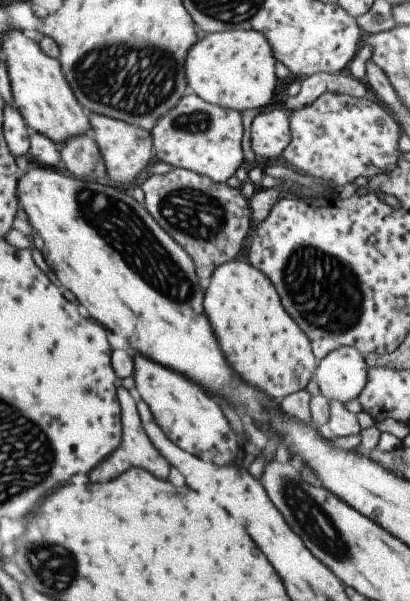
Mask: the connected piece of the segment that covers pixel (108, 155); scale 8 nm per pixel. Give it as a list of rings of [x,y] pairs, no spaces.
[[[86,112],[89,128],[93,132],[94,142],[97,144],[105,173],[114,182],[128,184],[135,176],[147,168],[150,163],[151,138],[148,130],[126,124],[101,114]]]

